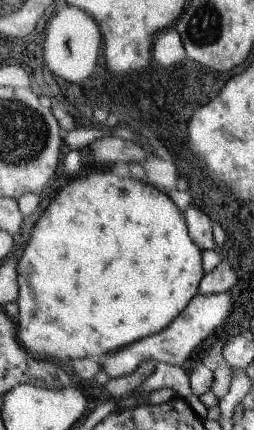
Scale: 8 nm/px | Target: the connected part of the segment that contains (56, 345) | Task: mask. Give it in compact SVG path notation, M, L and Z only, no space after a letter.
M90 172L69 178L66 186L56 194L54 200L48 204L44 214L38 218L30 240L21 258L18 258L17 279L19 282L19 295L17 304L20 306L20 342L26 350L36 352L40 356L52 358L84 358L84 356L102 356L114 350L124 349L124 346L140 341L168 328L176 316L179 316L190 302L198 295L198 284L204 276L202 270L202 250L190 238L185 214L172 202L165 190L156 189L154 185L145 183L133 177L122 178L108 172Z

